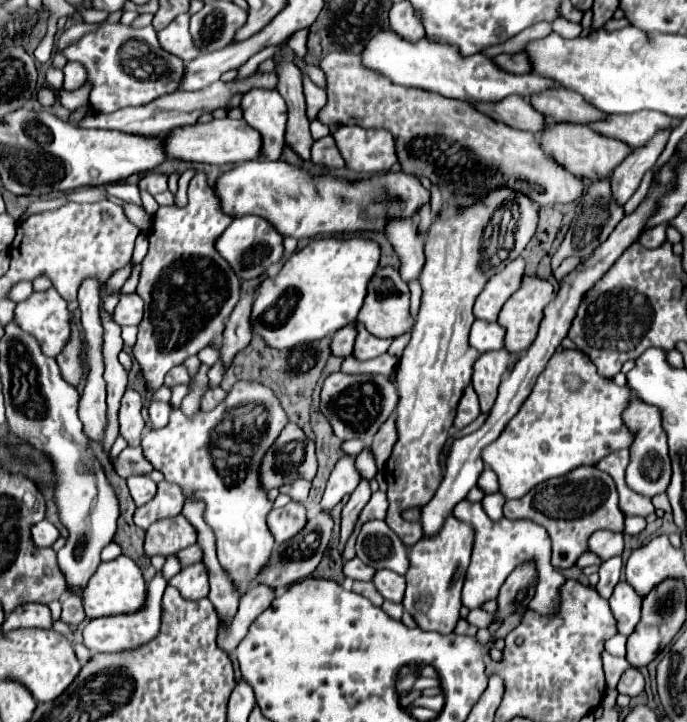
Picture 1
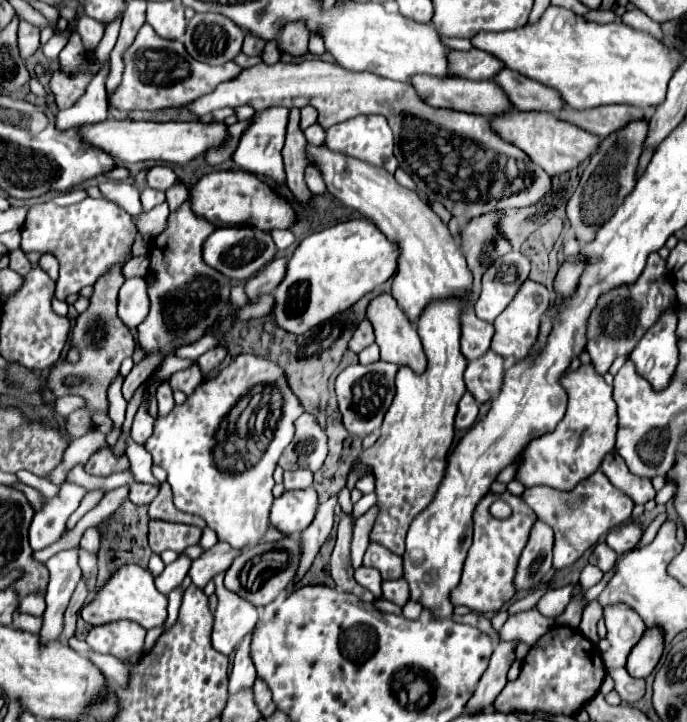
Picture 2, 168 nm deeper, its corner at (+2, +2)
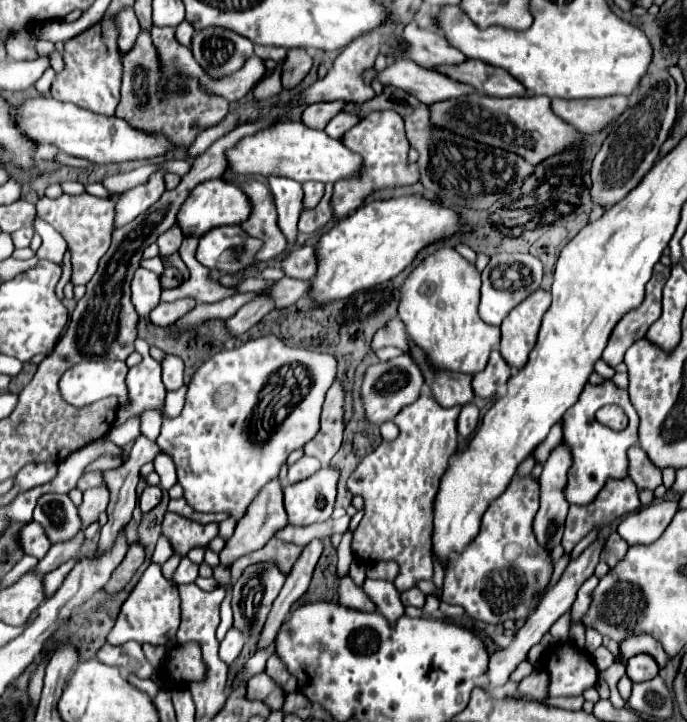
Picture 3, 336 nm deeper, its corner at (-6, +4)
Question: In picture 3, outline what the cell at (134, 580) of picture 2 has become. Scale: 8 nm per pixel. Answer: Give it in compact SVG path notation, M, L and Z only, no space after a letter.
M150 563L150 567L142 573L140 581L120 607L116 625L112 627L108 635L108 643L112 645L124 645L126 641L138 641L138 643L152 643L152 645L166 645L172 649L174 645L168 645L170 637L176 635L180 625L180 597L178 589L164 579L160 565Z

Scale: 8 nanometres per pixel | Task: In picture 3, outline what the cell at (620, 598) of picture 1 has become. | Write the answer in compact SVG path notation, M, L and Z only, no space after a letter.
M636 633L632 637L626 637L620 643L620 655L618 655L620 657L620 663L626 665L626 659L630 659L630 657L634 657L638 653L652 655L660 667L664 667L666 661L668 661L668 655L664 653L662 645L654 637L650 637L648 633Z

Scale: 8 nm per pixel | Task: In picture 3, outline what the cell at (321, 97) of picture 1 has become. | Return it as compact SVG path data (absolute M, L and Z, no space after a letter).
M332 101L332 103L314 103L308 105L302 113L302 123L306 123L308 127L314 129L324 129L328 125L328 121L340 113L340 105L344 105L344 101Z

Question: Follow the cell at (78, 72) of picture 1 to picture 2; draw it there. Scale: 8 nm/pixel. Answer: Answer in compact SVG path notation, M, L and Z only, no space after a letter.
M74 31L74 33L70 35L66 47L64 47L62 53L60 53L60 67L62 67L64 71L68 71L68 73L76 71L82 63L86 63L84 53L86 53L86 49L84 49L84 45L82 45L82 41L80 41L80 35Z

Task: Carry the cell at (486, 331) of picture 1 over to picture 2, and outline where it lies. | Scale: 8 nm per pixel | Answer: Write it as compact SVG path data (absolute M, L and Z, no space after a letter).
M308 143L306 155L308 155L308 165L320 169L330 195L334 195L346 207L360 211L374 225L378 225L378 229L390 241L394 241L400 247L398 271L394 275L390 293L396 299L398 307L406 313L408 321L416 327L428 303L456 299L462 303L462 315L460 315L462 355L466 357L466 361L474 361L482 357L490 349L494 327L478 319L474 307L468 303L468 293L472 289L474 277L466 265L460 245L454 241L454 237L450 235L448 227L440 221L440 217L418 197L418 193L398 185L394 175L380 167L374 167L370 163L364 163L344 153L330 151L326 145L316 147Z

